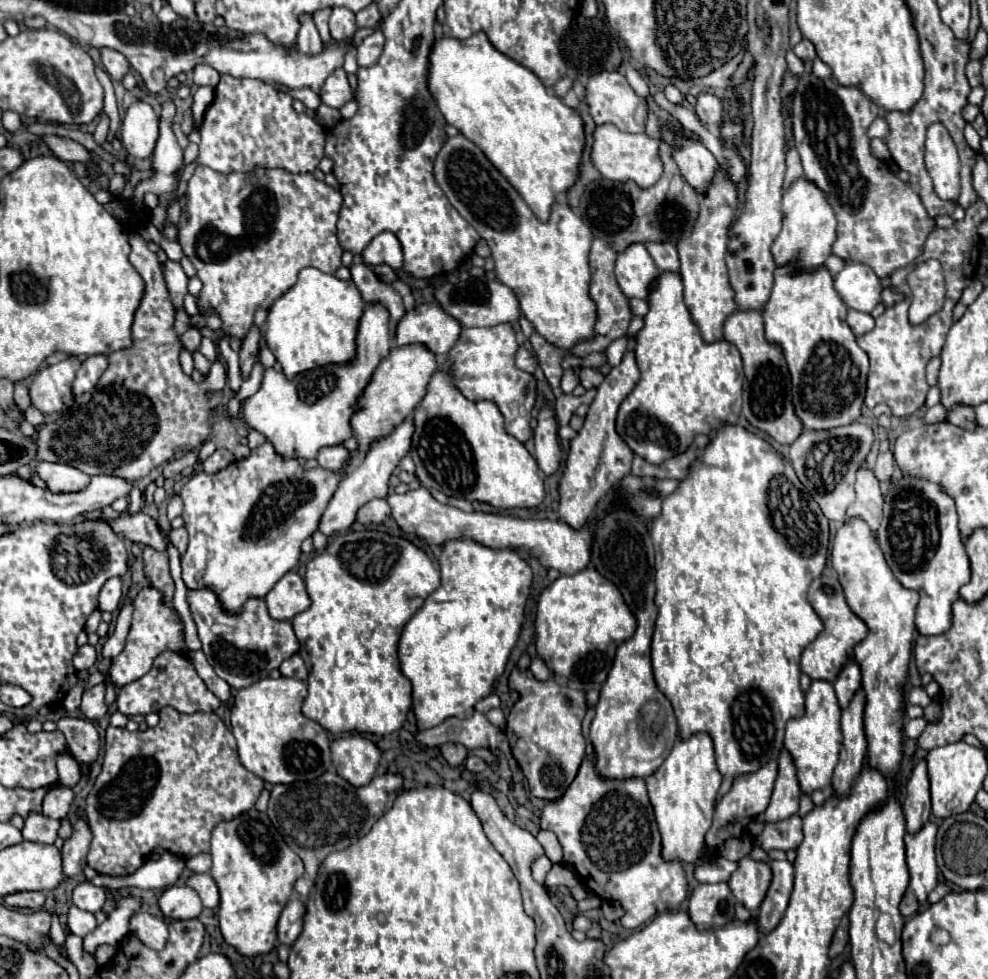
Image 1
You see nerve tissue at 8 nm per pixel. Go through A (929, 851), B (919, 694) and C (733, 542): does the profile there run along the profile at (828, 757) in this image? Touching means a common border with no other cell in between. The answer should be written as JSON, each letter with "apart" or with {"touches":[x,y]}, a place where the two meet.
{"A":"apart","B":"apart","C":{"touches":[793,717]}}

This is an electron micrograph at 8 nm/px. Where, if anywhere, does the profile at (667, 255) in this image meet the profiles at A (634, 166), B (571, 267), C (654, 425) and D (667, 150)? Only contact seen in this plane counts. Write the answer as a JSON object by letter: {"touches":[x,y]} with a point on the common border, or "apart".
{"A":"apart","B":"apart","C":{"touches":[670,271]},"D":{"touches":[662,241]}}

